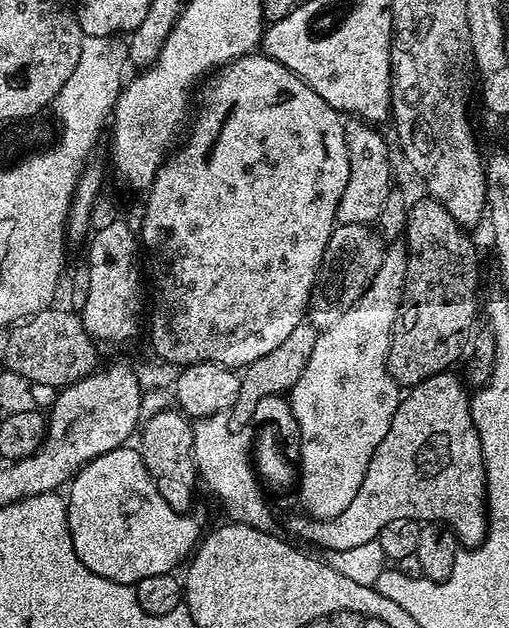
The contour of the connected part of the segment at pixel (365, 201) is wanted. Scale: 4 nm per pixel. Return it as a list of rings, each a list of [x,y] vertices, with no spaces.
[[[350,119],[345,122],[348,143],[348,183],[344,195],[340,195],[337,224],[360,223],[370,225],[377,222],[381,209],[392,192],[390,185],[390,149],[377,133],[371,122]]]

